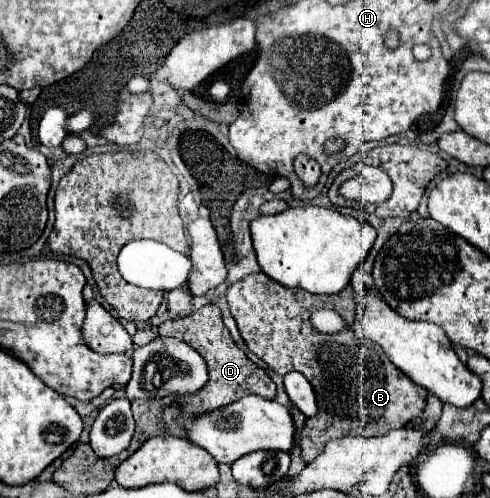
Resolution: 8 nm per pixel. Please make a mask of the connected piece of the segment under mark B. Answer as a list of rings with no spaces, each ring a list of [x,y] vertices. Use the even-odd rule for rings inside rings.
[[[259,272],[229,286],[227,302],[249,350],[281,376],[295,368],[311,380],[317,392],[319,412],[307,418],[299,438],[305,462],[315,460],[331,438],[383,436],[393,428],[407,426],[407,422],[423,414],[427,390],[409,380],[387,358],[383,348],[355,334],[355,290],[351,284],[335,296],[317,296],[301,288],[285,288]],[[321,308],[335,310],[345,320],[345,328],[335,334],[323,334],[313,328],[311,314]]]

